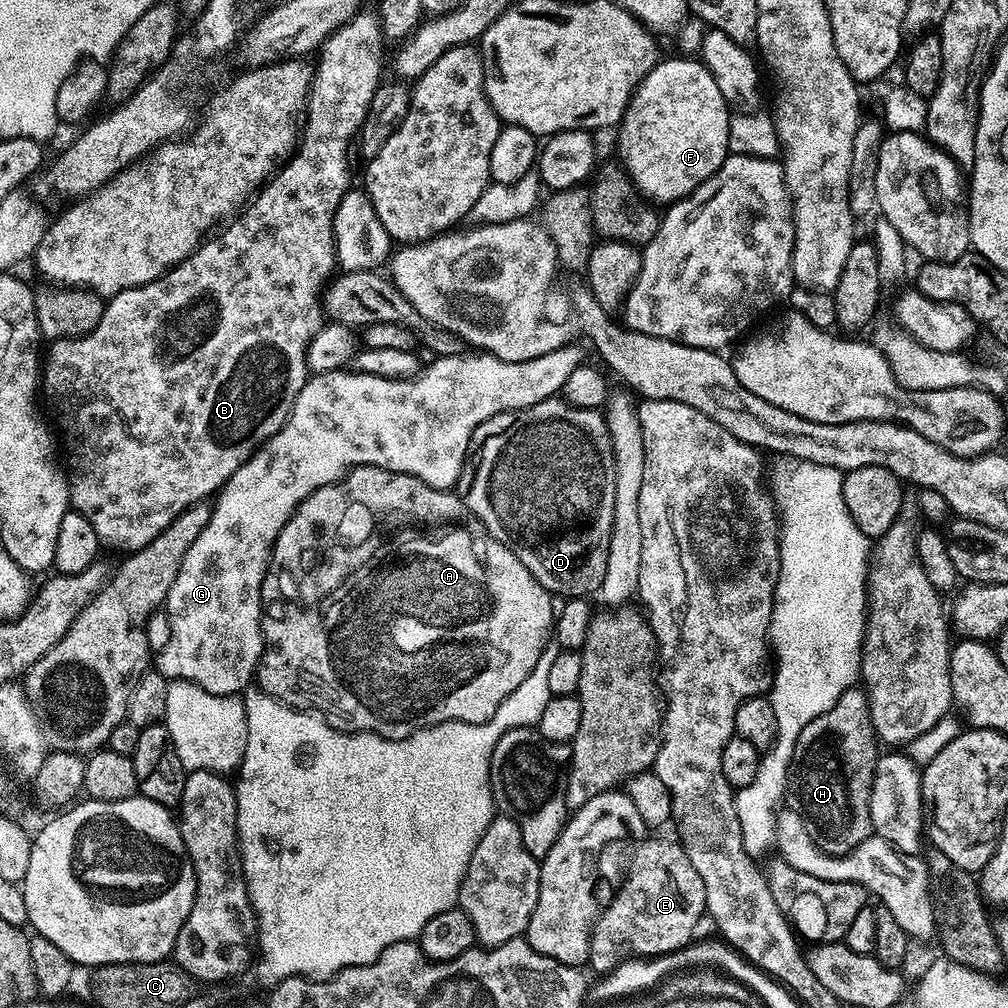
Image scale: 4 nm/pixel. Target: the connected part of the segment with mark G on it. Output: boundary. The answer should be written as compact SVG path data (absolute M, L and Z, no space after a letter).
M573 342L554 350L550 354L542 354L538 358L530 358L522 362L506 362L499 360L496 356L487 354L472 354L476 356L437 356L434 363L427 365L423 370L409 376L408 379L391 380L390 378L376 377L374 374L353 372L351 370L341 370L339 372L317 372L309 375L305 380L298 398L294 402L292 412L288 416L288 421L281 426L275 434L264 444L257 448L256 452L248 461L234 474L229 480L224 482L220 490L218 499L212 504L210 522L206 522L206 530L194 538L190 550L186 550L186 558L182 558L182 570L178 570L178 578L174 578L174 586L170 586L166 601L166 611L170 622L170 634L172 640L166 642L166 646L158 653L154 660L155 671L161 672L169 682L173 680L185 680L191 684L198 685L202 690L210 694L219 696L234 696L243 693L244 689L253 683L256 668L260 665L260 655L264 653L264 631L260 628L260 587L264 581L264 575L268 569L268 561L272 558L272 546L276 543L278 534L282 526L292 517L296 507L305 500L314 490L318 490L327 484L341 479L349 470L357 466L374 466L375 468L385 468L391 472L401 472L407 476L417 476L422 482L426 482L435 488L445 490L455 489L456 483L460 480L460 471L464 468L464 459L469 459L472 446L472 435L482 422L486 422L494 414L499 412L515 412L518 408L529 408L531 404L537 404L543 400L551 400L563 389L566 378L574 374L574 370L585 363L586 356L580 349L579 343Z

